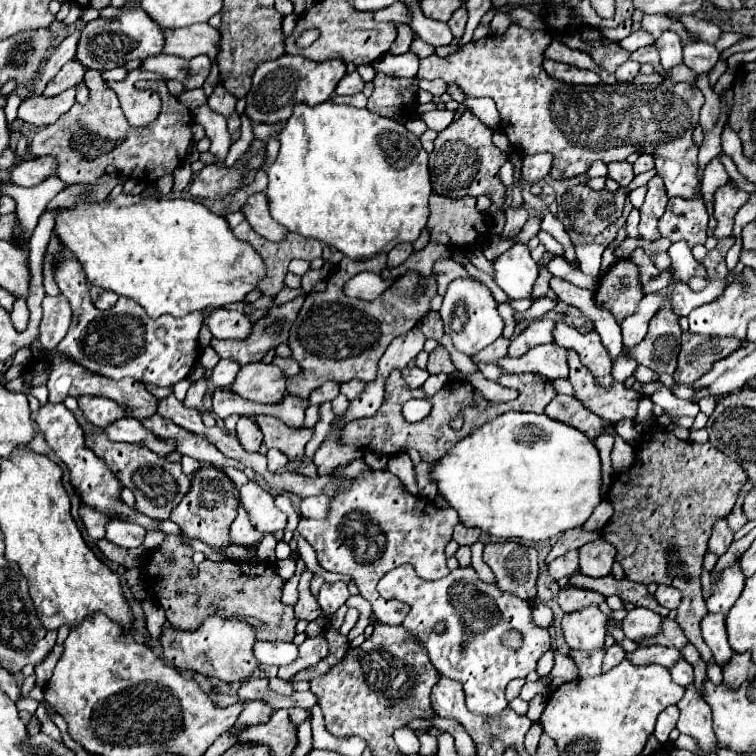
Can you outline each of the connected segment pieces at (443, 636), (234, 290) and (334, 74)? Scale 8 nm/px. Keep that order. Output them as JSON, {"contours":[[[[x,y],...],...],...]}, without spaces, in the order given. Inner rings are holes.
{"contours":[[[[403,564],[389,570],[379,580],[377,590],[387,600],[407,602],[411,606],[411,612],[403,620],[405,630],[425,646],[439,674],[463,684],[465,704],[473,714],[497,716],[505,710],[507,682],[525,678],[535,670],[537,660],[551,648],[549,632],[533,622],[531,604],[501,590],[497,582],[483,582],[473,566],[459,566],[445,578],[429,582],[423,580],[411,564]],[[437,624],[445,624],[445,632],[435,632]],[[509,628],[517,628],[523,634],[523,646],[519,650],[501,646],[501,636]]],[[[119,194],[111,202],[79,202],[57,214],[55,234],[83,264],[91,284],[133,298],[151,318],[243,302],[267,276],[263,258],[251,244],[233,236],[223,216],[187,198]]],[[[285,54],[281,60],[275,62],[263,62],[253,74],[253,86],[249,90],[247,108],[245,114],[251,118],[251,122],[263,122],[263,124],[275,124],[279,120],[287,120],[295,108],[295,104],[307,104],[317,106],[321,102],[327,102],[331,94],[335,92],[339,80],[347,74],[347,68],[339,60],[325,60],[325,62],[311,62],[301,56]]]]}

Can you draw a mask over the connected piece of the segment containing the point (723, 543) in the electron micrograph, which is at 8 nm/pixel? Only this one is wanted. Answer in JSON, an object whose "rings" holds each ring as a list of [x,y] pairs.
{"rings":[[[719,520],[719,524],[715,524],[715,532],[711,534],[711,540],[709,540],[709,552],[721,556],[727,552],[731,542],[733,542],[733,534],[727,528],[727,520]]]}

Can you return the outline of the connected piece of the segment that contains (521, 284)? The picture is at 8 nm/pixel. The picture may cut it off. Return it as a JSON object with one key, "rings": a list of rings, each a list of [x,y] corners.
{"rings":[[[511,246],[495,262],[495,282],[509,296],[509,300],[531,298],[539,266],[531,258],[527,246]]]}

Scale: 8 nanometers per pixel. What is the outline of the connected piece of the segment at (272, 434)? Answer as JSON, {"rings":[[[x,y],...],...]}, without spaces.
{"rings":[[[255,416],[263,432],[263,444],[267,448],[281,450],[291,462],[299,462],[305,458],[305,444],[311,440],[311,428],[289,428],[279,418],[273,416]]]}

